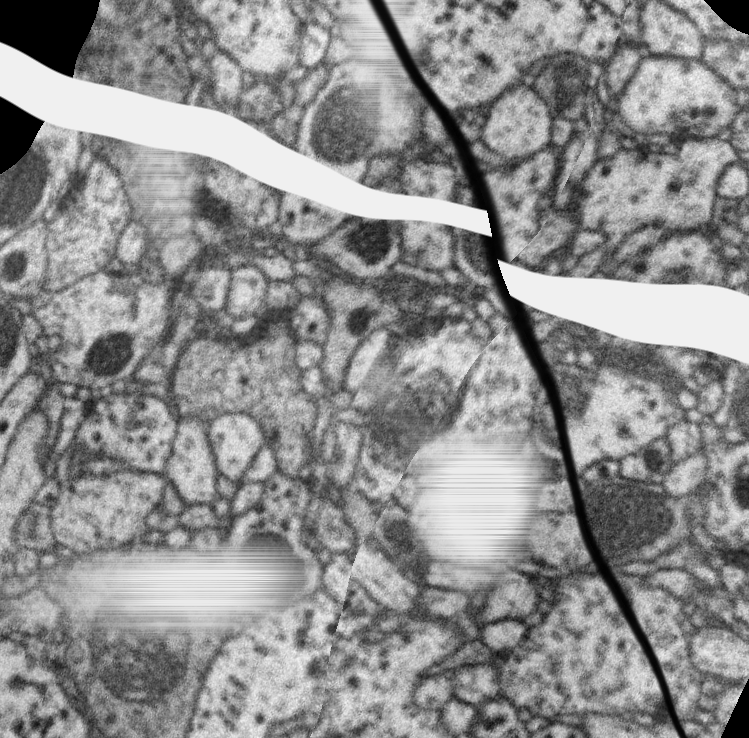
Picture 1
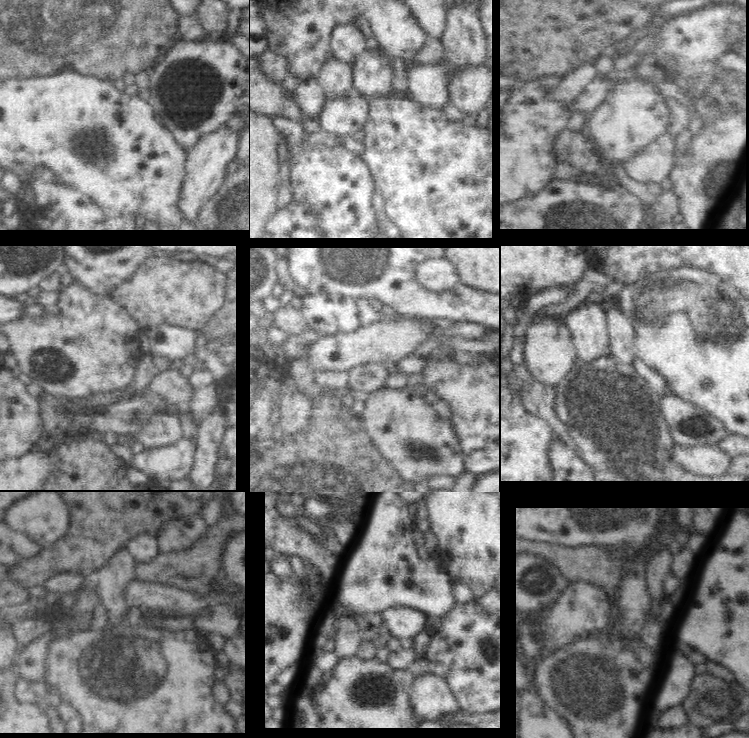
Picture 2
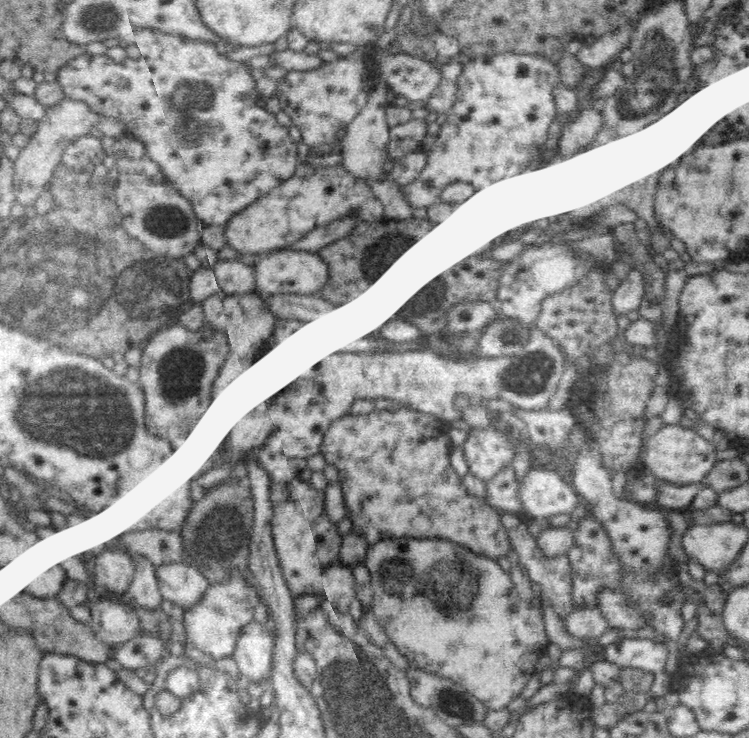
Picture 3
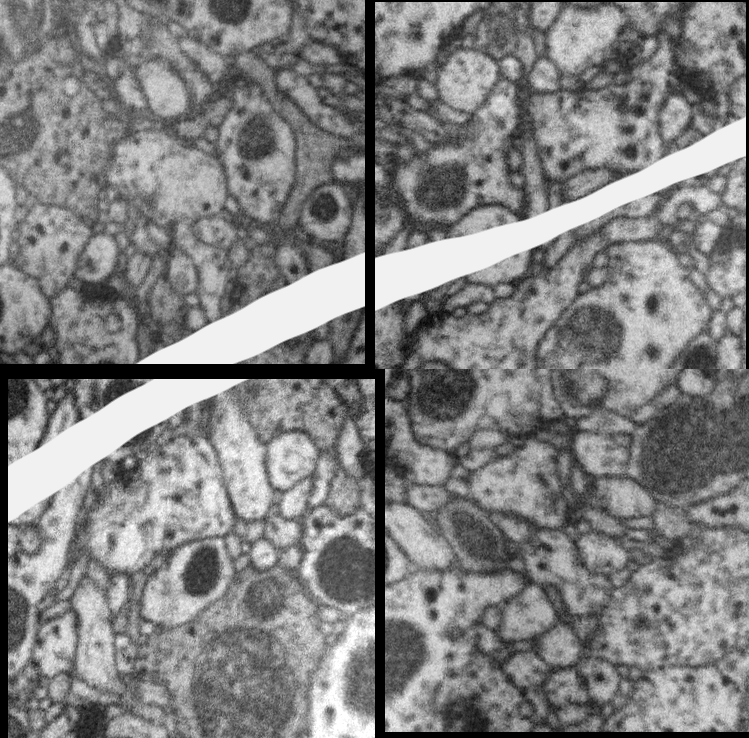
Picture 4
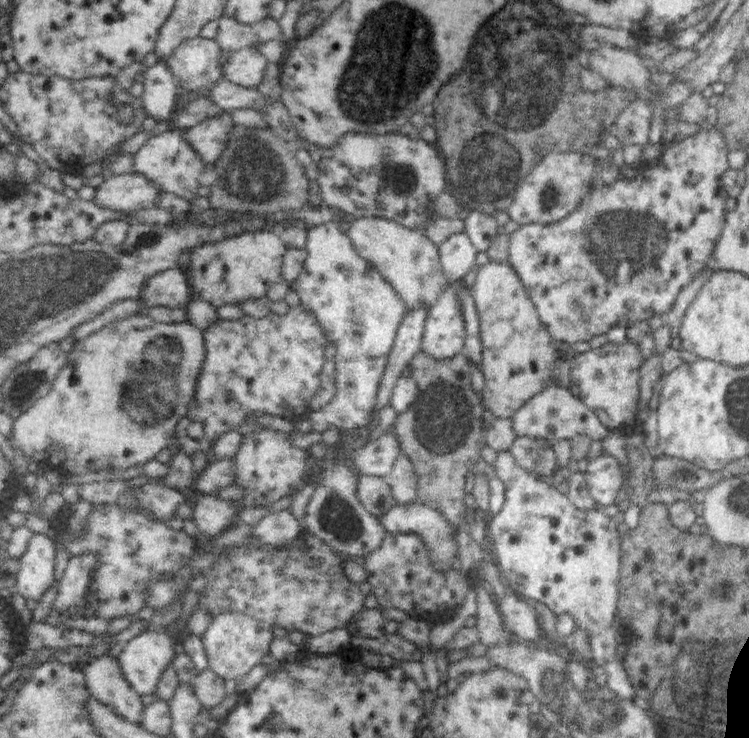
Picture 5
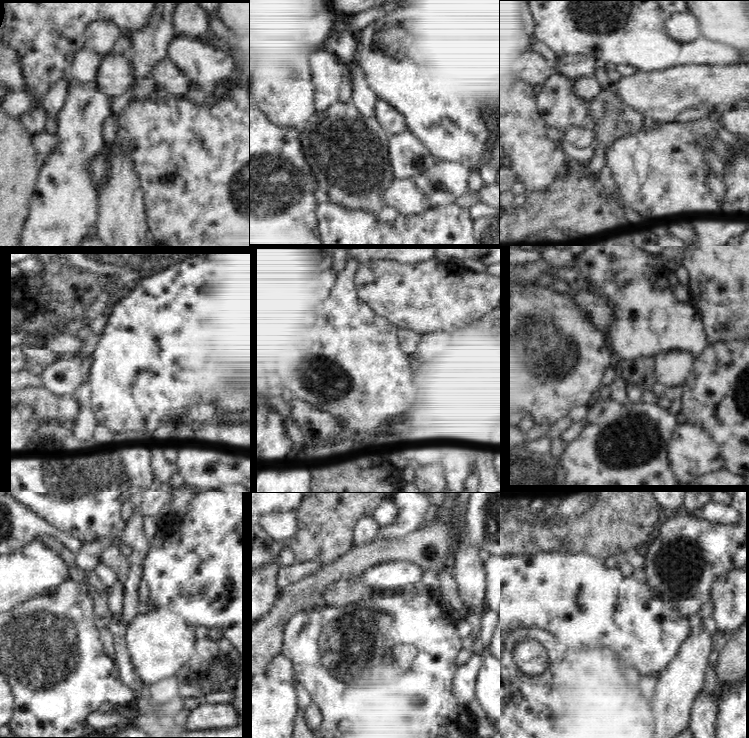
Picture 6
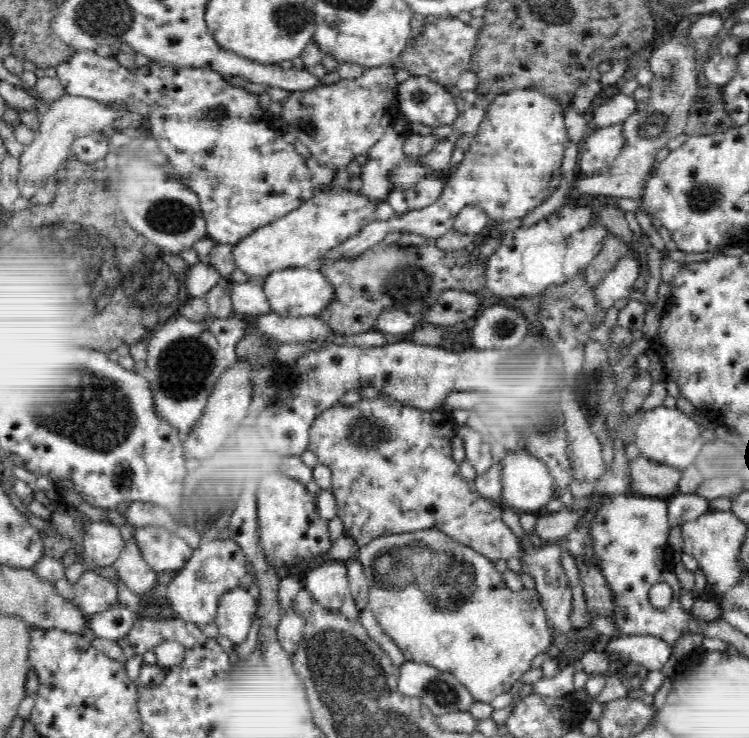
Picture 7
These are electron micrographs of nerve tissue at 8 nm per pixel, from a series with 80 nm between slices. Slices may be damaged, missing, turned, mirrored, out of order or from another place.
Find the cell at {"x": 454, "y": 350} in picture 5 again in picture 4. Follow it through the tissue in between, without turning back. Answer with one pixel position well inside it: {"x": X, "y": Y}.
{"x": 293, "y": 455}

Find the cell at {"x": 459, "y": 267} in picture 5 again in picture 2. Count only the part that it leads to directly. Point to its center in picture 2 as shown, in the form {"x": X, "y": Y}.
{"x": 20, "y": 543}

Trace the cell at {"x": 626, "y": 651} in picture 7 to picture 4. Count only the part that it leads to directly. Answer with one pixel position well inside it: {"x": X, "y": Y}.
{"x": 676, "y": 115}

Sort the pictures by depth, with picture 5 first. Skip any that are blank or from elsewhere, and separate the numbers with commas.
5, 3, 7, 4, 2, 1, 6

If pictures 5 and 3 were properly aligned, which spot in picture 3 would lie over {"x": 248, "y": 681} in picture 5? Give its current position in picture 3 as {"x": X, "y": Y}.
{"x": 716, "y": 446}

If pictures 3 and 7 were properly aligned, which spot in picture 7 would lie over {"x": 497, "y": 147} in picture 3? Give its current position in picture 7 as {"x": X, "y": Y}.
{"x": 516, "y": 181}

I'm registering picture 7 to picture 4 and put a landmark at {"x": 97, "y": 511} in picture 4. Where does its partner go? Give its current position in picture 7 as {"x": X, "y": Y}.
{"x": 222, "y": 94}

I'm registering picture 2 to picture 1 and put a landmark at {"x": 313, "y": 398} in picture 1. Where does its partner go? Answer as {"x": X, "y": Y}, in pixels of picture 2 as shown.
{"x": 104, "y": 561}

